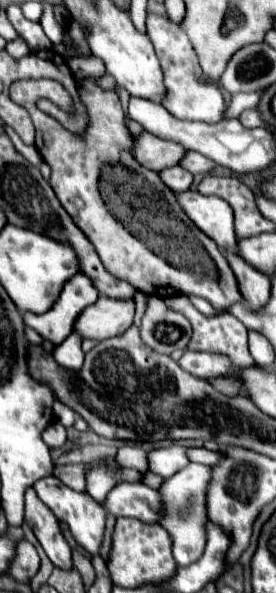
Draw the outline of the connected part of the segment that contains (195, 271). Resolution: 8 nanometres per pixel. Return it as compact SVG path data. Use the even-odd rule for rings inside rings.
M83 79L83 81L79 81L79 83L77 83L77 89L79 89L79 99L83 101L83 107L87 109L87 115L89 115L89 127L87 127L83 133L77 135L77 133L71 133L69 129L63 129L63 125L59 125L59 121L55 121L51 115L43 113L41 109L33 109L33 111L29 111L29 115L31 115L33 125L35 125L35 131L37 131L35 145L37 145L39 153L41 153L41 157L51 165L51 179L49 179L49 183L51 183L51 187L55 189L55 195L59 197L61 205L63 205L63 207L67 209L67 213L73 217L75 225L77 225L77 227L89 237L89 241L95 245L95 251L99 253L99 257L101 257L105 269L107 269L113 277L119 277L119 279L123 279L123 281L129 281L135 289L139 289L139 291L143 291L143 293L147 293L147 295L155 293L155 295L161 297L161 299L163 299L163 297L173 297L173 295L197 295L197 297L207 299L207 301L209 301L213 307L217 307L217 309L225 309L225 307L229 307L233 301L239 301L239 299L241 299L241 293L239 293L239 289L237 289L235 275L233 275L233 271L231 271L231 267L229 267L225 255L217 249L217 245L215 245L207 235L203 235L203 233L191 223L191 219L189 219L189 217L183 213L183 209L179 207L179 203L177 203L177 199L175 199L175 193L169 191L169 189L161 183L157 171L151 171L151 169L141 167L141 165L131 157L131 135L129 135L129 131L125 129L125 113L123 113L123 109L121 109L119 95L117 95L115 91L105 91L105 89L101 89L95 79ZM73 197L83 199L83 203L85 203L83 209L77 209L77 207L73 205Z

